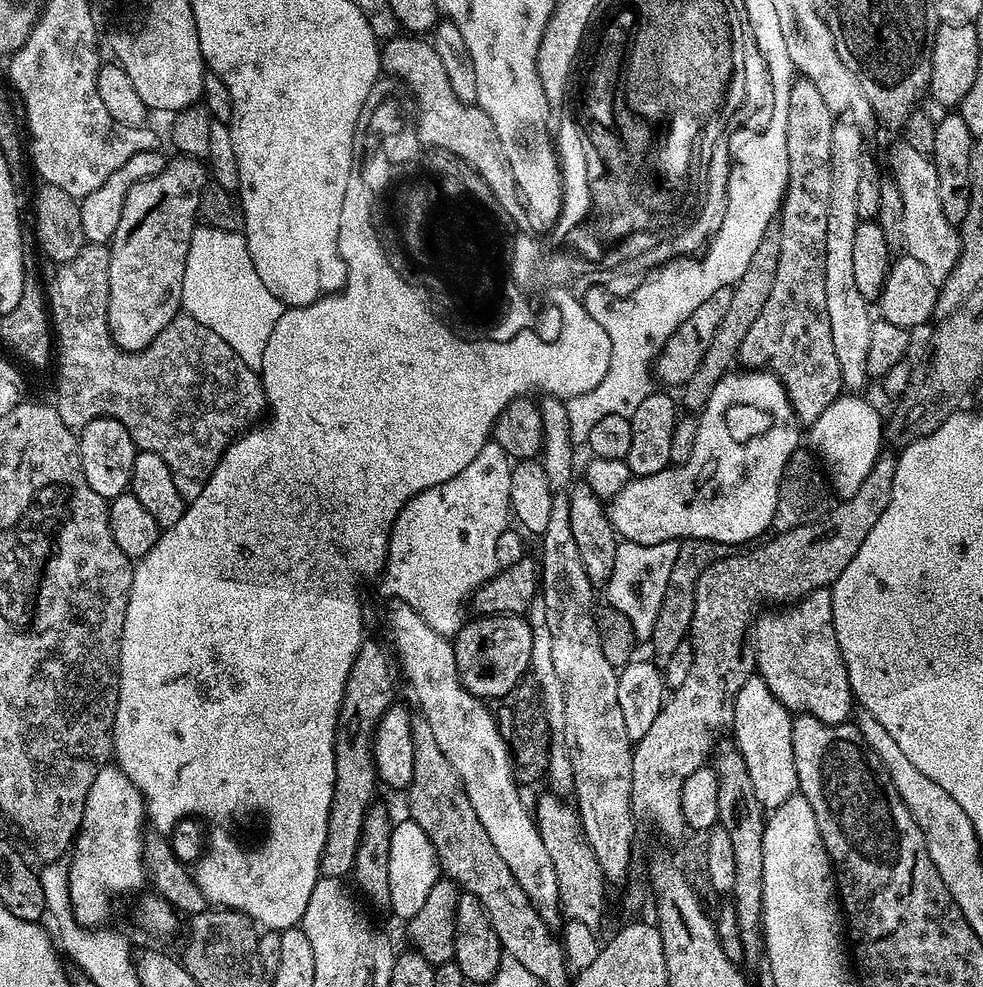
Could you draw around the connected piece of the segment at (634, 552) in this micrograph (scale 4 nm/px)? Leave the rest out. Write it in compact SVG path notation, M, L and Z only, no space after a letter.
M674 540L656 544L623 541L616 547L614 570L605 589L607 603L630 621L637 639L651 639L654 622L657 621L662 598L665 597L666 586L669 584L670 570L677 560L680 545L679 541Z

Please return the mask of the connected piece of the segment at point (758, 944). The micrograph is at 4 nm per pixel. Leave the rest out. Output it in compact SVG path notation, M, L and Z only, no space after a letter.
M721 738L716 741L712 750L710 766L716 771L718 778L718 814L719 824L730 834L734 849L736 873L734 873L734 890L730 893L730 902L738 914L738 930L742 930L742 942L744 943L744 964L761 963L764 952L764 937L762 935L762 921L764 918L764 891L762 890L762 838L764 837L764 825L766 823L765 809L761 808L758 798L754 795L754 786L750 782L750 770L746 770L746 762L740 753L740 747L735 739Z

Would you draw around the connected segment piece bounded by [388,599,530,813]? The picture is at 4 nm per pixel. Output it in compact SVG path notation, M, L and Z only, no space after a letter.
M393 599L392 605L388 608L388 628L392 631L392 640L396 643L396 652L400 655L400 662L404 666L404 676L408 679L408 684L412 687L412 692L416 695L416 700L420 703L419 711L426 718L426 722L430 722L430 730L434 730L434 739L438 741L438 747L442 749L442 754L446 754L446 762L450 762L450 766L454 766L454 770L458 774L458 778L462 778L464 783L464 789L466 794L470 798L470 806L474 806L474 812L492 812L492 808L502 808L502 810L494 810L494 812L520 812L520 810L514 810L514 808L521 808L522 810L530 810L529 805L526 803L525 797L520 796L521 789L518 787L518 783L513 776L512 770L512 757L509 753L508 741L505 739L503 733L500 732L500 728L497 724L497 717L491 712L488 713L488 708L483 699L478 696L472 696L464 689L462 682L460 681L460 675L456 669L456 659L454 658L454 650L452 649L452 640L449 637L438 634L434 630L430 630L430 626L426 626L424 619L415 612L415 610L409 604L403 604L401 600Z

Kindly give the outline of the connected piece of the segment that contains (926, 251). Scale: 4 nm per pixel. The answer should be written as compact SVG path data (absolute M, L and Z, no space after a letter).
M897 142L893 146L892 153L888 156L888 164L896 171L894 179L898 190L902 194L902 207L906 214L904 246L907 255L918 258L918 262L922 262L922 266L926 266L926 274L930 274L932 281L939 286L951 274L955 263L958 262L961 238L957 225L946 222L946 214L942 214L942 198L938 198L938 174L936 173L936 167L933 166L929 157L918 154L918 150L914 150L914 146L903 142Z

